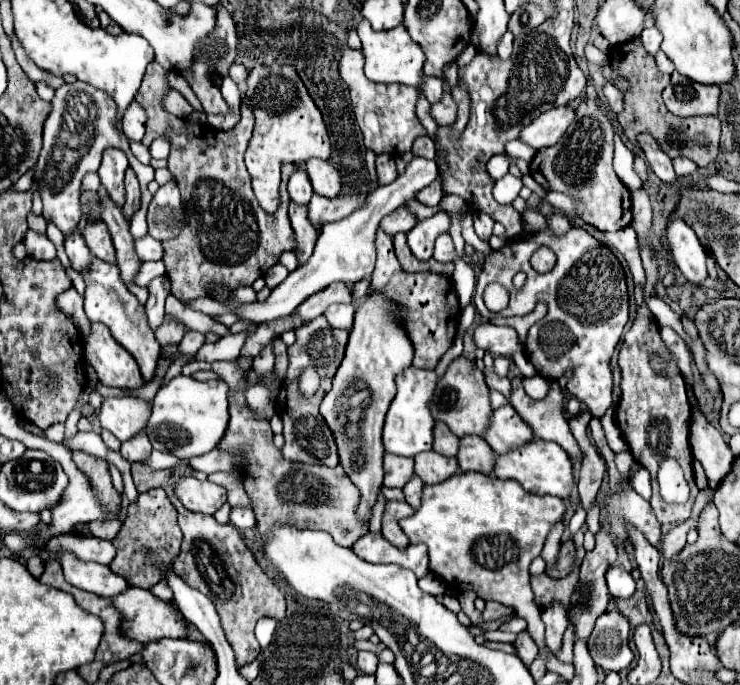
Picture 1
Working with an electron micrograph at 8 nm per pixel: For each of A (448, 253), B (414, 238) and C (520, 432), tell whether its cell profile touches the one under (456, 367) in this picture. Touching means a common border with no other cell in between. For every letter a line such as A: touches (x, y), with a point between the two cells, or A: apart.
A: apart
B: apart
C: touches (487, 423)

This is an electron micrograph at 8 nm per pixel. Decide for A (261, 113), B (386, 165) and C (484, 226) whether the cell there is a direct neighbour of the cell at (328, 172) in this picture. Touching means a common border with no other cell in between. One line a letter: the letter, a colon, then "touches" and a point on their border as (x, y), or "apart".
A: touches (315, 157)
B: apart
C: apart

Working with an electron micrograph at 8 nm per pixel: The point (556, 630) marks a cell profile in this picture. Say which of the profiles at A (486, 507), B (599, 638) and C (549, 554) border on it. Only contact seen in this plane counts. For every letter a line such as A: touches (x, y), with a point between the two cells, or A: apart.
A: touches (544, 625)
B: apart
C: apart

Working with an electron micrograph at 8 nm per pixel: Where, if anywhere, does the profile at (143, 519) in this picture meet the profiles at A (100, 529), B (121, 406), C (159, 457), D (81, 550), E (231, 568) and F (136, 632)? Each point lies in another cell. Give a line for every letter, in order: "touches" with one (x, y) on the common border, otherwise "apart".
A: touches (117, 533)
B: apart
C: apart
D: touches (115, 551)
E: touches (181, 534)
F: touches (138, 586)

